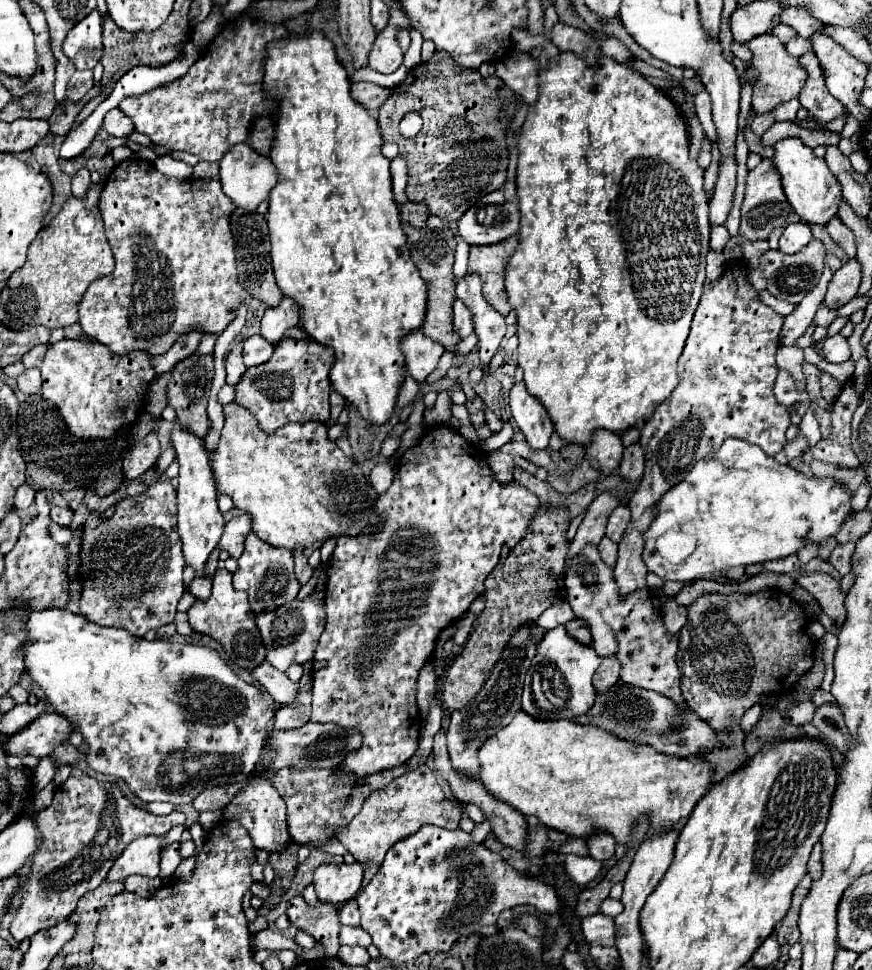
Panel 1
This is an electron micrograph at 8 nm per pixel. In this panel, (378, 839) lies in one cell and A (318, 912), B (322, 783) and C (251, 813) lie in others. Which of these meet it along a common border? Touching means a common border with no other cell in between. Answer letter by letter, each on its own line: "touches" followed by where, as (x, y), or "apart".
A: apart
B: touches (364, 800)
C: apart

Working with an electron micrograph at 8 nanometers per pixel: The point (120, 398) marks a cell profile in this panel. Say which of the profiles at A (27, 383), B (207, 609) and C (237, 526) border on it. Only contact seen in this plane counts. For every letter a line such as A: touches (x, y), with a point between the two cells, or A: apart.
A: touches (41, 382)
B: apart
C: apart

